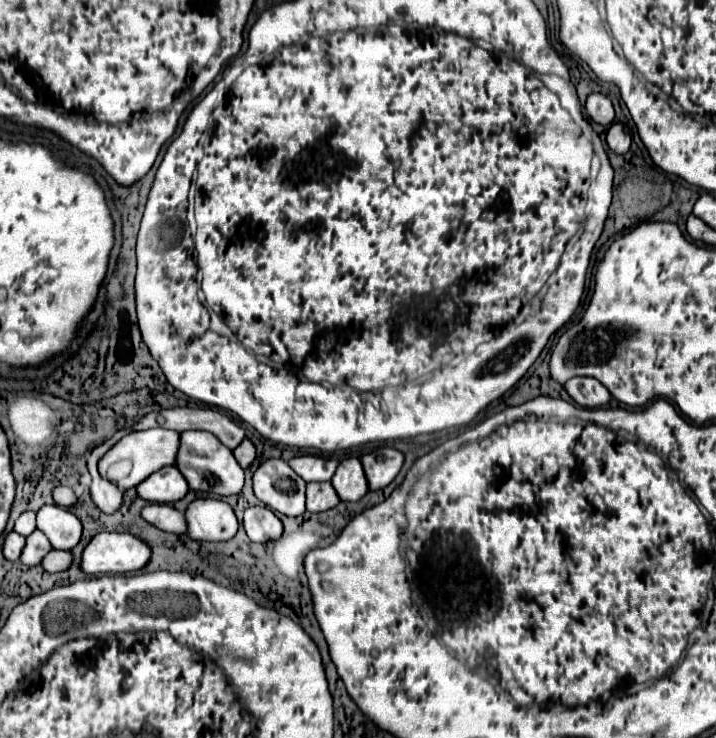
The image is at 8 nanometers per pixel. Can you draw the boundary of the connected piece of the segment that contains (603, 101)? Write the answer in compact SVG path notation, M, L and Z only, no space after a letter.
M591 92L587 96L585 110L591 116L591 120L597 122L597 124L611 124L613 116L615 116L613 114L613 104L603 92Z

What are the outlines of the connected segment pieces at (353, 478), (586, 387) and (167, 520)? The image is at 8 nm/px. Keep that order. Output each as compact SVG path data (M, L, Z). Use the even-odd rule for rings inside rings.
M347 458L337 466L331 484L343 502L357 502L367 494L367 478L359 458Z
M575 376L565 384L567 394L583 408L603 408L611 402L609 390L593 378L579 378Z
M149 504L143 508L143 518L163 532L187 534L185 514L169 504Z

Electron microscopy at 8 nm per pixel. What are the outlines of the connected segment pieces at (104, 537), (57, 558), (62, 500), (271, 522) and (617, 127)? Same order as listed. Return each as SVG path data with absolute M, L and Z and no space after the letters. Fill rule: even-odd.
M101 532L83 550L81 568L87 574L125 574L141 570L151 558L147 542L129 532Z
M51 550L45 560L41 562L41 566L47 570L47 572L63 572L71 566L73 562L73 554L71 552L65 552L65 550Z
M67 486L55 488L55 490L53 490L53 498L55 498L55 504L65 506L65 508L77 504L77 494L75 494L71 488L67 488Z
M253 506L245 510L245 532L251 542L271 542L283 532L281 520L265 506Z
M615 122L609 132L607 132L607 144L613 152L617 154L625 154L631 146L631 134L629 134L629 128L621 122Z

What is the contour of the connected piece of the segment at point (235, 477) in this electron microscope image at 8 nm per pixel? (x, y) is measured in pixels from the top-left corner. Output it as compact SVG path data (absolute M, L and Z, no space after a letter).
M201 430L181 434L181 448L179 448L175 466L181 470L191 490L215 494L219 498L239 494L245 482L245 472L239 466L239 462L235 460L233 452L227 446L223 446L213 434L201 432Z

